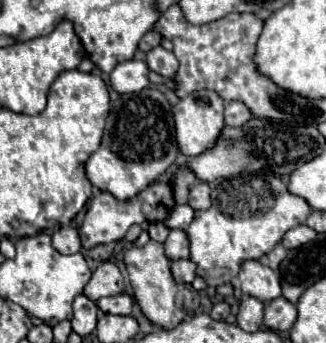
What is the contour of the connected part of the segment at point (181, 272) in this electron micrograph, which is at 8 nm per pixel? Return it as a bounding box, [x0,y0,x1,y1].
[171,259,195,283]

